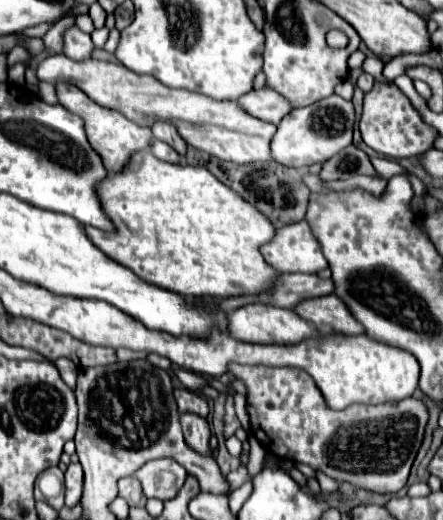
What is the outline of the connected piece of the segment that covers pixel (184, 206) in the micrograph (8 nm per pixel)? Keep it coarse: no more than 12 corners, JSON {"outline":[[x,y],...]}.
{"outline":[[148,149],[84,227],[150,285],[272,287],[272,223],[204,167]]}

